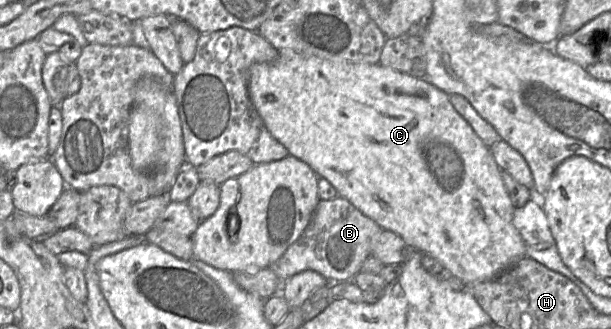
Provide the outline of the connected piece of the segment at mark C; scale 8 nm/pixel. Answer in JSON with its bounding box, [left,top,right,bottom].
[247,50,525,285]

